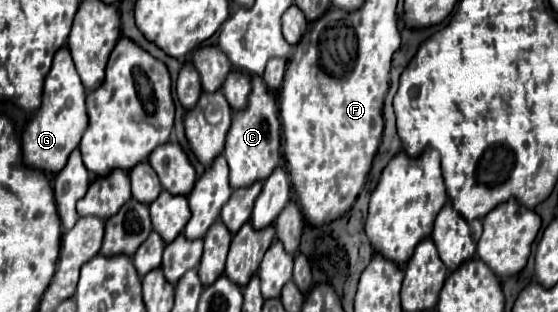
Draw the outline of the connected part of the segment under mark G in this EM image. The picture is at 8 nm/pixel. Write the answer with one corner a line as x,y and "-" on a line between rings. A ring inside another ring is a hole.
61,47
53,57
53,67
45,79
43,91
43,105
29,121
27,129
23,131
23,163
33,169
41,169
45,173
59,173
69,153
79,145
81,135
87,127
87,111
85,111
85,87
75,71
71,53
67,47

